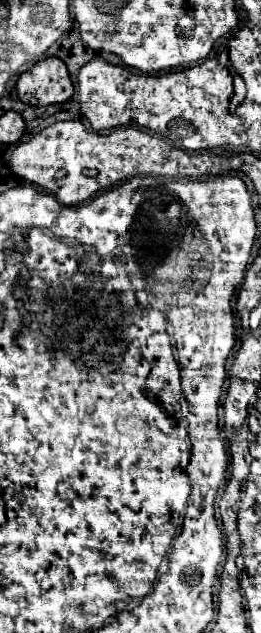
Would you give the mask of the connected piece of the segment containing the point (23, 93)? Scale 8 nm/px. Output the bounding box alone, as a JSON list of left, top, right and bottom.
[17,57,73,105]

